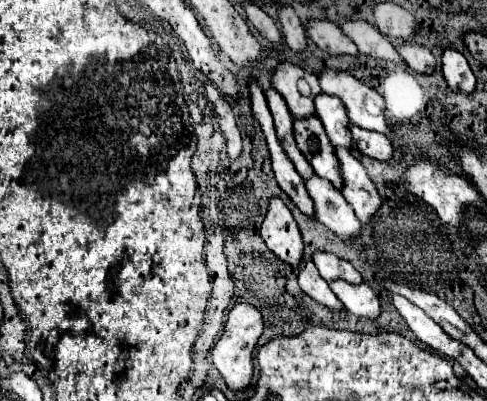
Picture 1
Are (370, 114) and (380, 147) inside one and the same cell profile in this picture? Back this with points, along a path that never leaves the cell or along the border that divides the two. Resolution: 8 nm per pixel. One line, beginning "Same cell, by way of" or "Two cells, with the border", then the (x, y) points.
Two cells, with the border (350, 124), (357, 125), (368, 131), (383, 133), (391, 138)

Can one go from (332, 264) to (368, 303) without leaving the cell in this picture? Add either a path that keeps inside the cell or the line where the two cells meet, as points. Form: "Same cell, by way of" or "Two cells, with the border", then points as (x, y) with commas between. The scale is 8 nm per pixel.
Two cells, with the border (329, 284), (331, 282), (334, 282), (335, 280), (340, 279), (343, 279), (343, 282), (348, 282), (354, 285), (359, 285), (363, 282)

